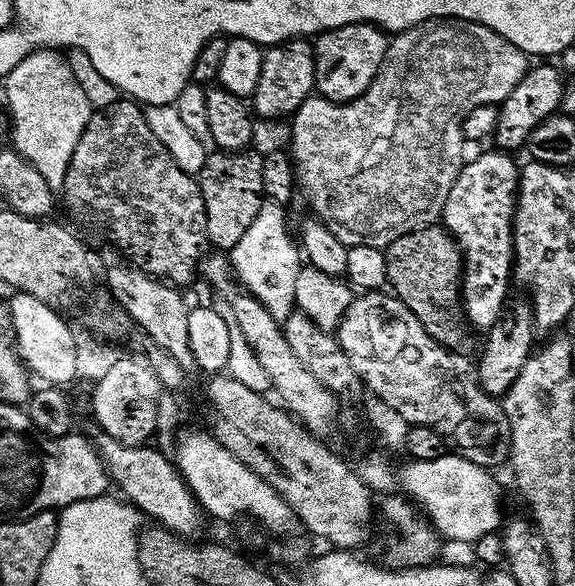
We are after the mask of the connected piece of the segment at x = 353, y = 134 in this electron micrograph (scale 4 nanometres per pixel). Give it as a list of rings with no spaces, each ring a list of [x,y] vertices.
[[[443,17],[435,21],[425,21],[422,25],[416,25],[410,29],[405,29],[402,33],[396,34],[390,40],[385,58],[381,64],[381,70],[375,75],[371,87],[363,91],[363,95],[356,97],[354,101],[329,101],[320,95],[314,95],[306,99],[305,102],[291,114],[291,122],[288,126],[288,144],[293,144],[291,156],[297,174],[297,189],[309,200],[309,209],[316,220],[322,221],[344,245],[366,245],[376,249],[385,249],[399,235],[407,235],[407,231],[419,231],[428,225],[436,225],[441,221],[441,212],[447,203],[447,191],[451,191],[451,183],[459,175],[463,164],[461,148],[467,145],[465,136],[461,128],[463,119],[471,107],[480,105],[497,105],[506,101],[515,91],[515,87],[523,79],[523,75],[531,68],[530,58],[515,43],[507,43],[503,35],[491,31],[491,27],[483,27],[474,21],[458,21],[456,17]]]

